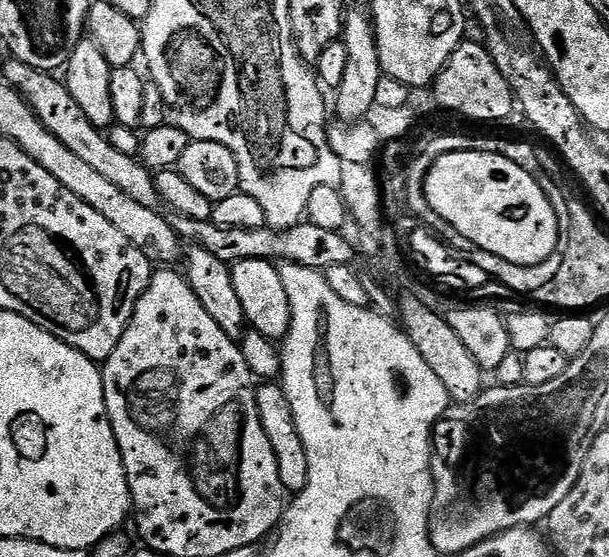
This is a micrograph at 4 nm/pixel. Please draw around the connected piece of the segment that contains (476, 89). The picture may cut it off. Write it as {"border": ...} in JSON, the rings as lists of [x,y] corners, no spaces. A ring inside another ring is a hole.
{"border":[[[471,38],[456,47],[447,66],[434,81],[434,100],[448,112],[457,112],[468,120],[504,120],[514,112],[512,88],[498,70],[494,58],[483,43],[475,44]]]}

